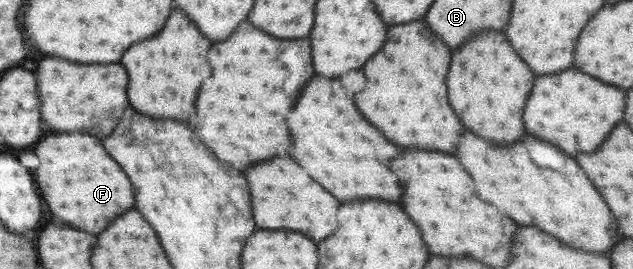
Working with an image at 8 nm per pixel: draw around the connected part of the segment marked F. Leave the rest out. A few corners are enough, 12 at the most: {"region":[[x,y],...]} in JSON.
{"region":[[51,135],[37,181],[53,213],[103,233],[135,205],[101,139]]}

